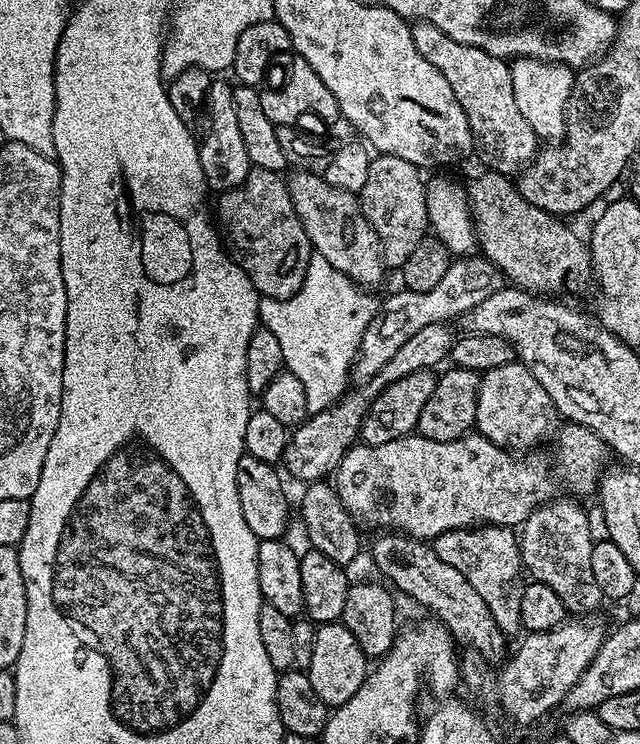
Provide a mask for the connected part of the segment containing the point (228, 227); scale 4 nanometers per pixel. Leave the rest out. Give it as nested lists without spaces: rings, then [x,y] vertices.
[[[251,168],[246,182],[242,182],[242,186],[234,190],[223,193],[219,200],[218,228],[232,259],[240,264],[244,273],[252,279],[261,297],[269,300],[288,300],[302,286],[306,278],[306,266],[314,254],[314,249],[294,210],[294,202],[290,202],[290,190],[285,177],[279,172]]]

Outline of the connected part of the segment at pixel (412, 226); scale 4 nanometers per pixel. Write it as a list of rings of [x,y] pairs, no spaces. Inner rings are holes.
[[[383,154],[373,155],[366,186],[358,193],[362,214],[380,238],[384,258],[389,269],[403,269],[406,258],[414,254],[414,246],[429,235],[425,181],[420,180],[421,169],[406,162],[406,158],[394,158]]]

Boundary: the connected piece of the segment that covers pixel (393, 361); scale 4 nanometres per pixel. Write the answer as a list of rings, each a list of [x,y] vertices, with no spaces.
[[[447,323],[435,324],[418,330],[418,334],[410,334],[410,339],[394,353],[394,358],[390,358],[386,366],[382,366],[382,370],[378,370],[378,374],[374,374],[374,378],[370,378],[370,382],[359,385],[352,390],[356,392],[349,391],[332,407],[309,415],[304,423],[295,425],[291,429],[288,445],[284,451],[283,471],[285,473],[288,471],[294,479],[304,480],[303,482],[320,482],[327,477],[324,476],[327,472],[328,475],[335,473],[349,448],[357,443],[362,422],[370,406],[378,398],[378,394],[382,394],[386,386],[398,382],[398,378],[406,378],[415,372],[435,369],[437,367],[435,364],[449,359],[454,343],[454,335],[452,336],[449,328],[451,327]]]

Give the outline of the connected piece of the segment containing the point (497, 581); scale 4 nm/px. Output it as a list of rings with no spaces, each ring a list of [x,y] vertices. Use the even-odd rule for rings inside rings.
[[[473,526],[455,528],[437,536],[434,547],[442,562],[454,566],[454,570],[466,577],[466,582],[478,590],[478,595],[498,622],[505,637],[512,638],[522,628],[522,565],[520,563],[520,541],[517,533],[510,528],[499,526]]]

